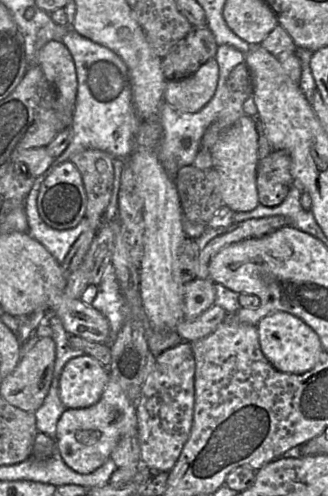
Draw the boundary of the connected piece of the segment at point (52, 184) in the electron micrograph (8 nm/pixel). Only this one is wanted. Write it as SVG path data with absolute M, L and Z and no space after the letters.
M71 160L54 166L42 182L37 196L37 209L41 219L57 230L71 229L85 217L87 195L82 176Z

